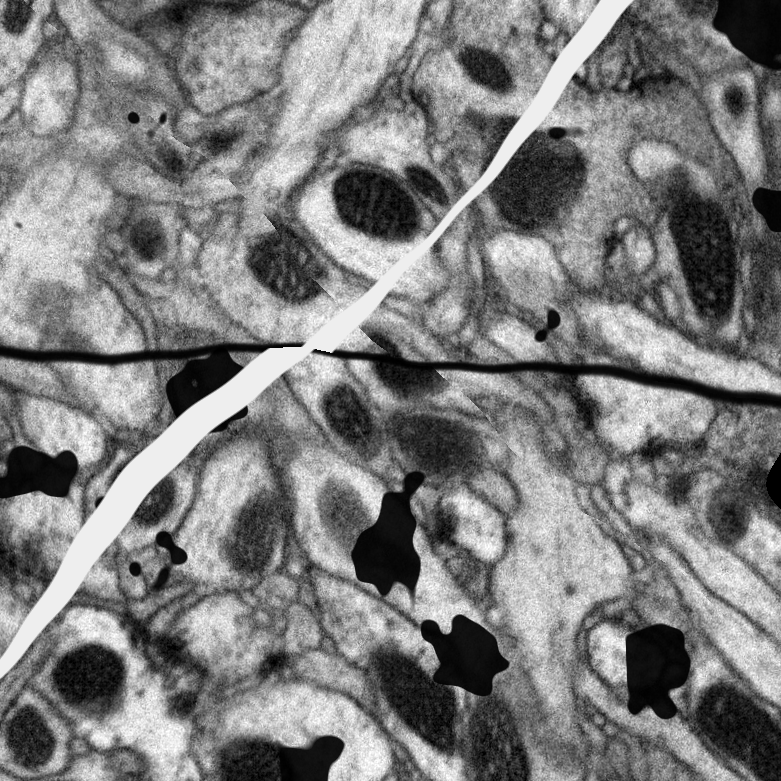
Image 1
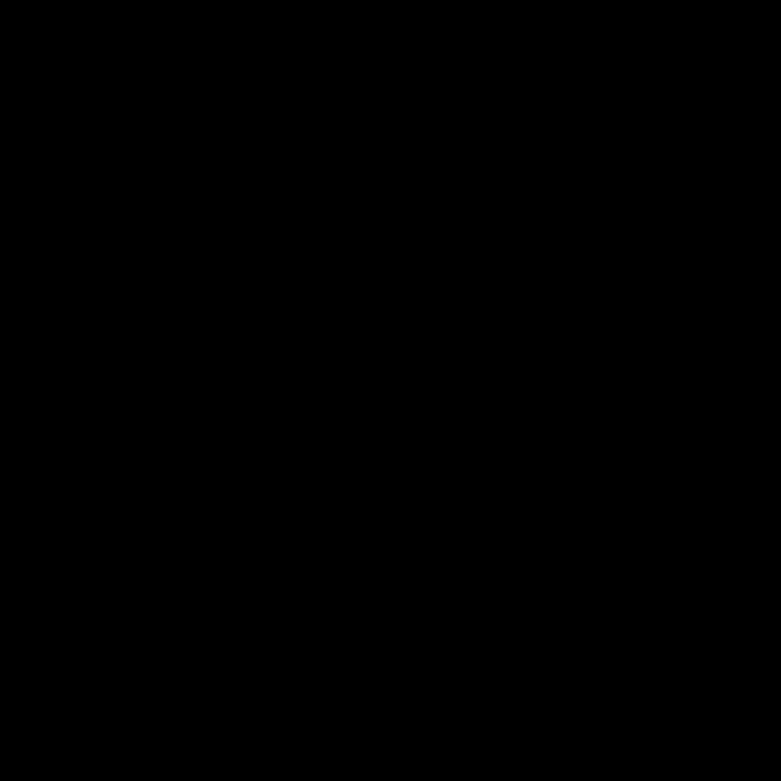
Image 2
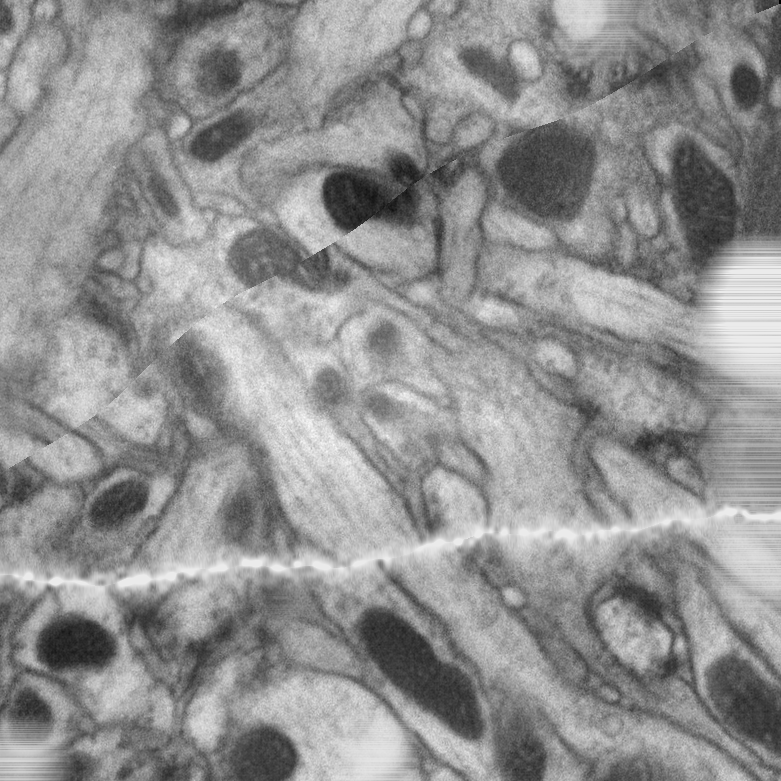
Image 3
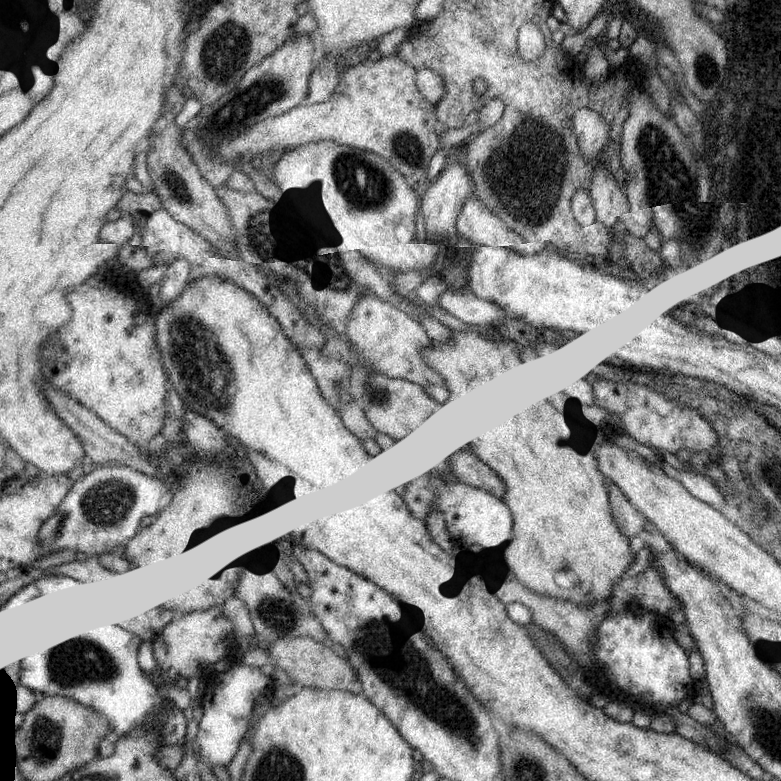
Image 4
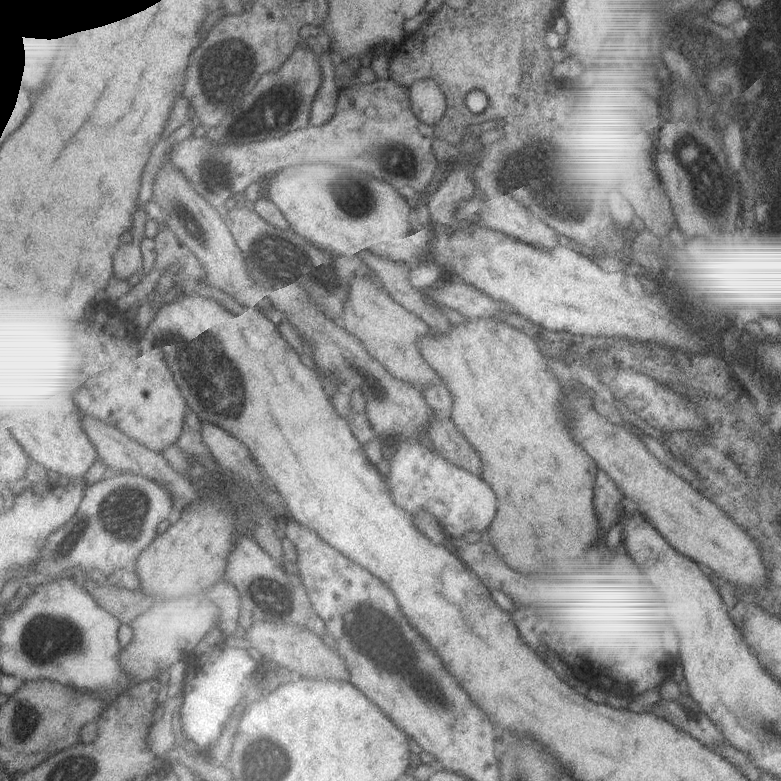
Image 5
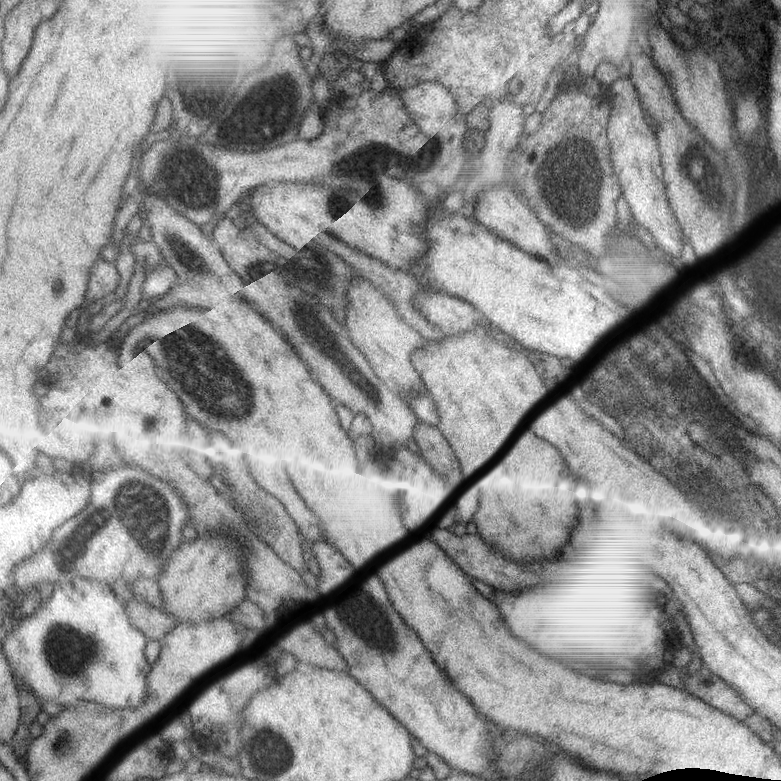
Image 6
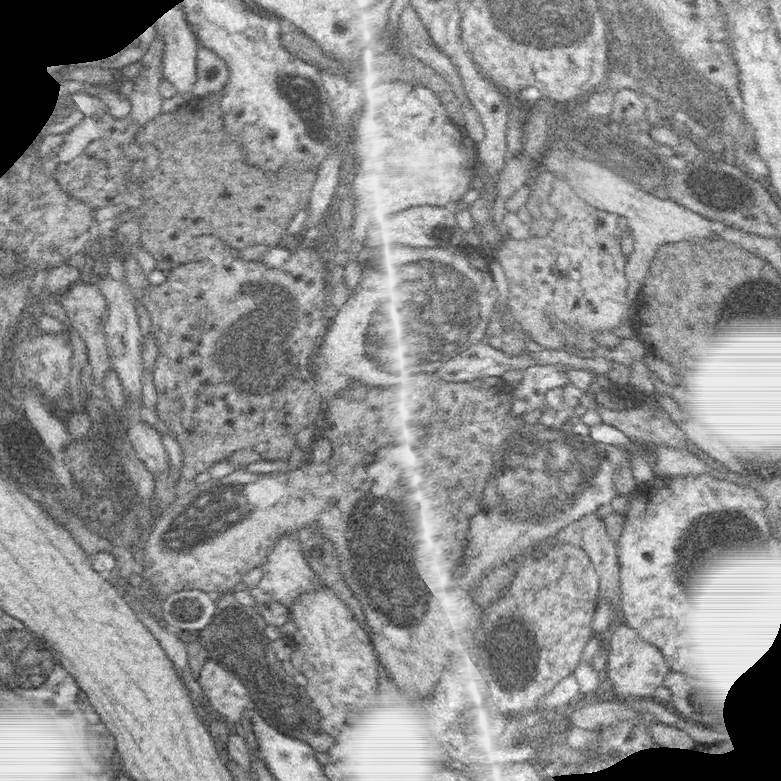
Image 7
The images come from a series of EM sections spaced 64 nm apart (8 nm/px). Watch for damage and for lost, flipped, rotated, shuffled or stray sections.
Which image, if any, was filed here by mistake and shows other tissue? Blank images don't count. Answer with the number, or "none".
7

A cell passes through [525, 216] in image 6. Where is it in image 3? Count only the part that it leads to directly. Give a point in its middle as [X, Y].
[503, 228]

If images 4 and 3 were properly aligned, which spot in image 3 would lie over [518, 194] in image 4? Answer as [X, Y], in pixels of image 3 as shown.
[542, 191]

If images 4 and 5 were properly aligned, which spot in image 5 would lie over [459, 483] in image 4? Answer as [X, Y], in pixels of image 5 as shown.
[445, 465]

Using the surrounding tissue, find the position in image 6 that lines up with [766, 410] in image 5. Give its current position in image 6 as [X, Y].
[739, 398]

